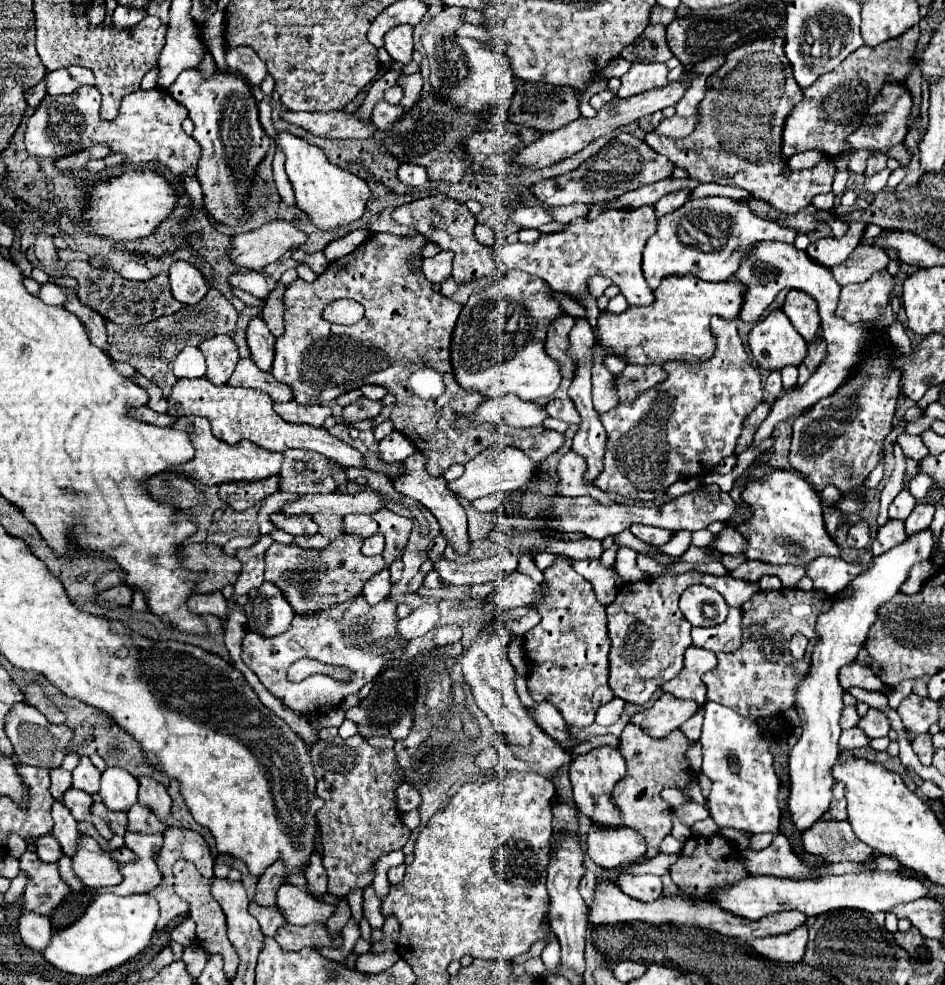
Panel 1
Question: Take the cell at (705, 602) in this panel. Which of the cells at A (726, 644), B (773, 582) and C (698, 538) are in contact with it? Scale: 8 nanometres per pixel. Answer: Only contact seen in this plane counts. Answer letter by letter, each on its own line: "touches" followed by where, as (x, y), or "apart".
A: touches (713, 626)
B: apart
C: apart

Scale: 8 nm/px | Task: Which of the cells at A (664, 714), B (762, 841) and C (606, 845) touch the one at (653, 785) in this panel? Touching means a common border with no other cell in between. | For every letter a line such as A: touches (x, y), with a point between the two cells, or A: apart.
A: touches (649, 734)
B: apart
C: touches (640, 834)

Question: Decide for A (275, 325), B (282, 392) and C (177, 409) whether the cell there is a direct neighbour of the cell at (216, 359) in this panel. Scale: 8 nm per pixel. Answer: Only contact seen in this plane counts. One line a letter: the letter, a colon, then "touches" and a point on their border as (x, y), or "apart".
A: apart
B: touches (233, 370)
C: touches (212, 382)

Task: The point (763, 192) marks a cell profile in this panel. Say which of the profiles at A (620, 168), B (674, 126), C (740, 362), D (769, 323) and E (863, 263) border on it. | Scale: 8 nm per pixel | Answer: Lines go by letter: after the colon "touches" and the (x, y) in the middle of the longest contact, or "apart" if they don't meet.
A: touches (658, 153)
B: touches (679, 138)
C: apart
D: apart
E: apart

